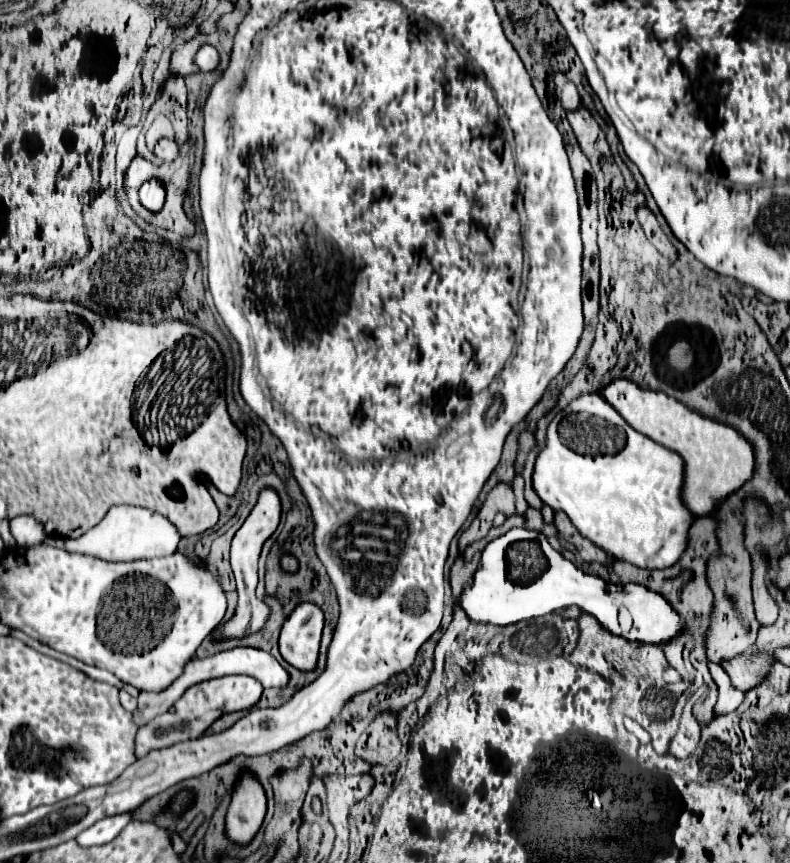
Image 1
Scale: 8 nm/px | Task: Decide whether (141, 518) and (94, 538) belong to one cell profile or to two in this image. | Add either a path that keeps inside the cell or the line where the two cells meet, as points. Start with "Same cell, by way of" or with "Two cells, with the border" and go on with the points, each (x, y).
Same cell, by way of (117, 530)

